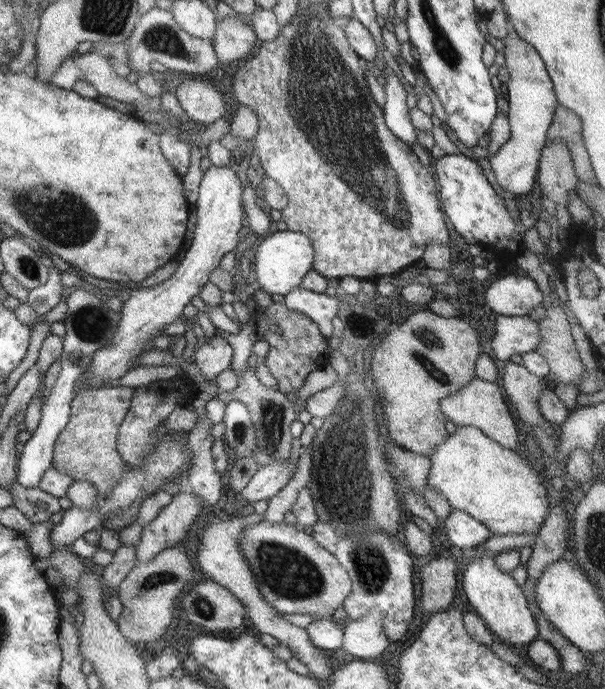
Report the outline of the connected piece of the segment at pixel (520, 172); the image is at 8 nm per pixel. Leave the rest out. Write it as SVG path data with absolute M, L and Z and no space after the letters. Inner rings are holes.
M511 29L507 38L502 40L506 44L504 66L509 72L508 94L505 97L510 106L507 117L511 124L511 137L498 152L490 154L489 161L497 183L506 192L510 192L515 199L528 199L536 182L543 148L547 144L548 129L560 104L545 62L536 49Z

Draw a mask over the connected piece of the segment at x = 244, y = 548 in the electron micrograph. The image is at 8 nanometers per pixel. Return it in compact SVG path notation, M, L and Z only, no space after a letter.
M260 520L243 528L239 547L251 568L260 596L278 613L310 614L314 619L333 616L334 610L343 606L344 600L352 592L352 579L331 552L322 548L313 535L298 531L290 523L274 523Z

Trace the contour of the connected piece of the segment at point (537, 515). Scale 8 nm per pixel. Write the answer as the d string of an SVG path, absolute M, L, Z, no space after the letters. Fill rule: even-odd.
M458 426L456 432L449 435L428 458L432 461L432 466L427 484L438 489L453 509L467 512L472 518L479 520L492 535L537 534L545 523L550 513L548 489L544 486L547 477L536 471L534 464L528 462L520 452L500 446L479 428Z

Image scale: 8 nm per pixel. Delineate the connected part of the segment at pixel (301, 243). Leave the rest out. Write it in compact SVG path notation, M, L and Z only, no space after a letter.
M277 231L269 234L256 251L252 261L260 289L269 295L292 292L301 285L307 272L313 270L315 255L311 240L303 232Z

